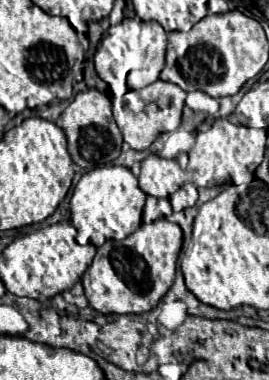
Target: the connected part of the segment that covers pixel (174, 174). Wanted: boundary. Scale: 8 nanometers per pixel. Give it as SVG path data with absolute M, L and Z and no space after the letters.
M148 155L142 161L140 189L152 197L170 197L184 183L184 171L176 159L164 159L160 155Z

